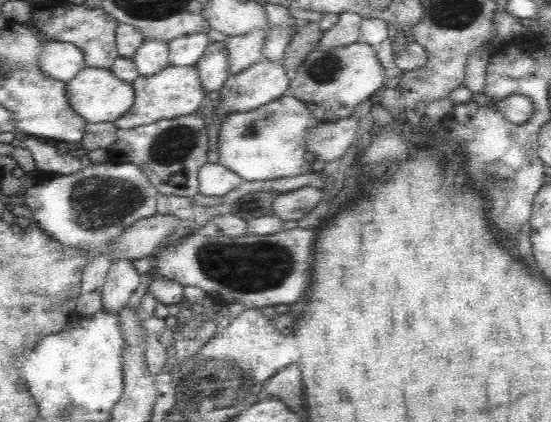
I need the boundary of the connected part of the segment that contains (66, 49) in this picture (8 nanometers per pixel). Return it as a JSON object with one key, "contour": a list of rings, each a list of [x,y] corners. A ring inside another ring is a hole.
{"contour":[[[45,40],[40,49],[38,67],[52,79],[70,81],[84,66],[82,50],[72,43]]]}

